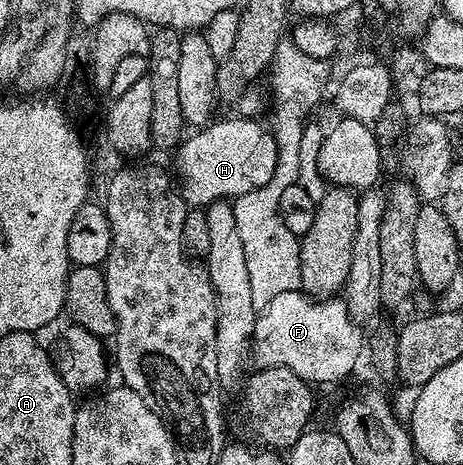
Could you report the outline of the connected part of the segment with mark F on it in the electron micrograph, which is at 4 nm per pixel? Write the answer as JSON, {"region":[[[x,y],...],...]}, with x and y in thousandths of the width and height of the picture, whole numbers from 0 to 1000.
{"region":[[[650,622],[611,626],[611,634],[594,634],[585,652],[562,667],[559,688],[551,695],[542,768],[568,794],[585,789],[620,789],[620,798],[637,798],[659,819],[728,819],[734,811],[754,811],[762,800],[769,774],[782,763],[784,716],[754,675],[743,645],[678,643]]]}

